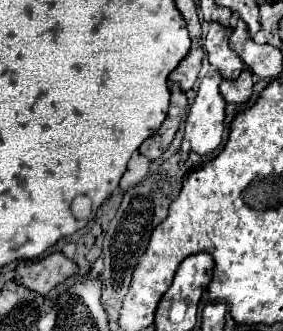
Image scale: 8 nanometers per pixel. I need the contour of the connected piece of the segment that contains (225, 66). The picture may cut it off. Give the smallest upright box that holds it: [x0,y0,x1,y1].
[205,22,245,80]

